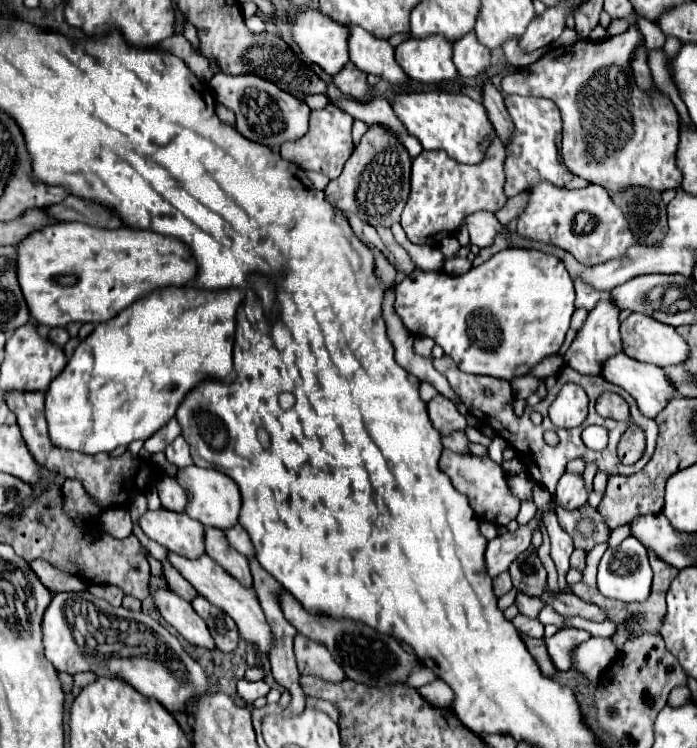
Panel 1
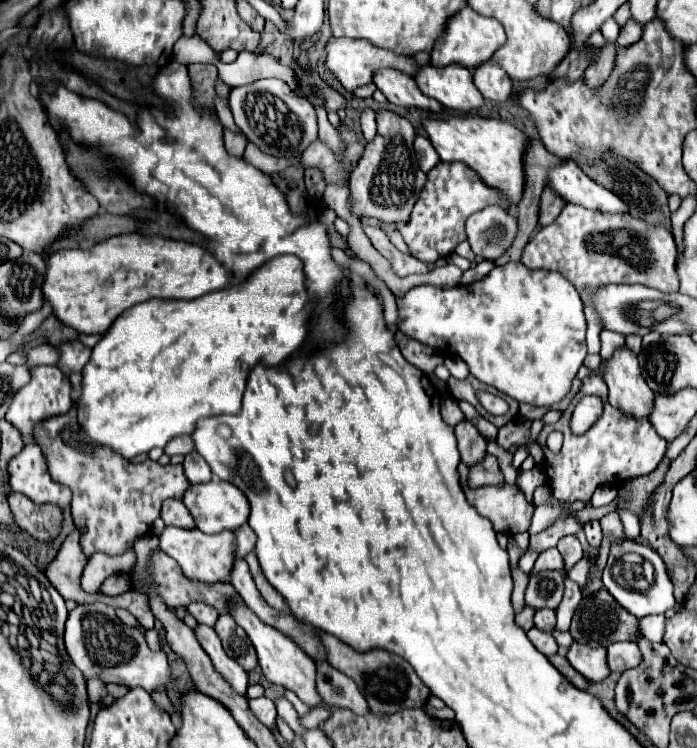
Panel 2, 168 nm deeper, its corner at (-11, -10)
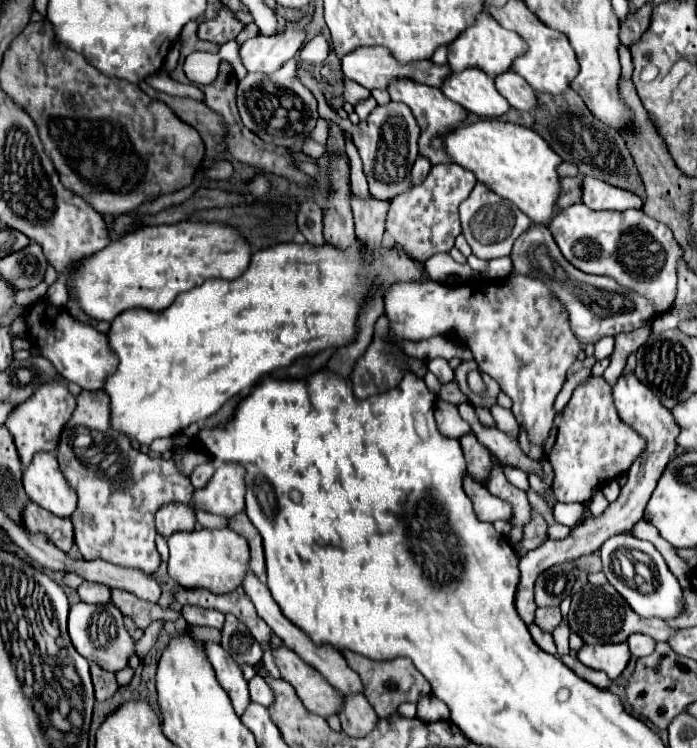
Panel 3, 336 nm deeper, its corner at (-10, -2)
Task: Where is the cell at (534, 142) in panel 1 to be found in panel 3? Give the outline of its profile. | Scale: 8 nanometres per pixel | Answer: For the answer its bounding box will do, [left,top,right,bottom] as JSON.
[582,176,642,210]

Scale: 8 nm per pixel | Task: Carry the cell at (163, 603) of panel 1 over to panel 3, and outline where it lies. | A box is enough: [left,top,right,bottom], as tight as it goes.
[204,640,250,716]

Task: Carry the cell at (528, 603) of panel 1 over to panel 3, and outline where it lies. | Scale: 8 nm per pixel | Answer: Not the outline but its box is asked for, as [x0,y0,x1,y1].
[536,606,562,632]

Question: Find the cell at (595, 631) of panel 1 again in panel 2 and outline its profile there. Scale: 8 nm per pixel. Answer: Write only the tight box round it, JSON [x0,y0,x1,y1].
[641,616,665,642]

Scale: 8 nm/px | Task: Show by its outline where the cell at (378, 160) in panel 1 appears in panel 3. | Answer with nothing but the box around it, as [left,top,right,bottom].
[352,102,420,200]

